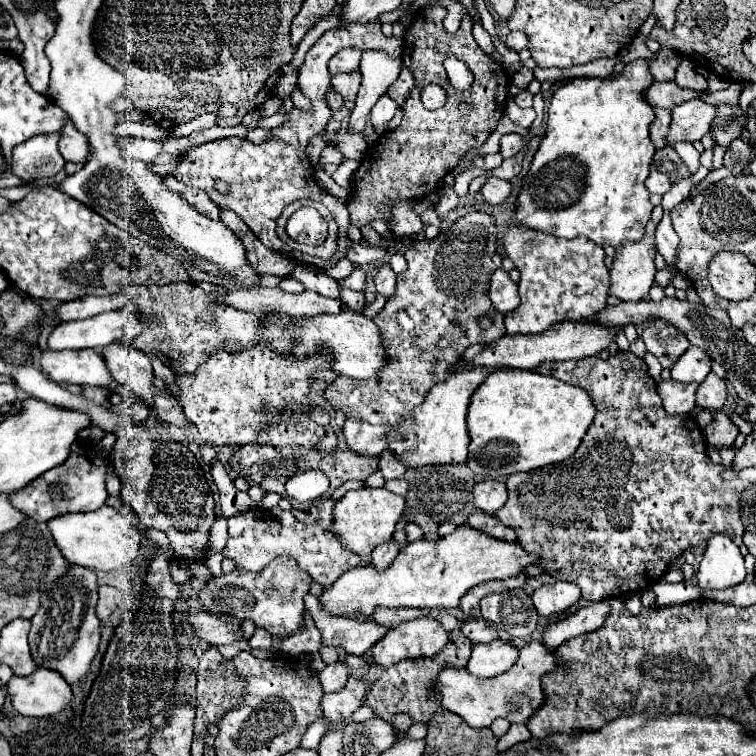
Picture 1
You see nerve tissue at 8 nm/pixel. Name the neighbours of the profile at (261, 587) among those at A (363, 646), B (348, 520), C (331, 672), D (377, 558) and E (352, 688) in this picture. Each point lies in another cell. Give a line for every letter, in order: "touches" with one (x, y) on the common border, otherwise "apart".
A: touches (304, 601)
B: apart
C: apart
D: apart
E: apart

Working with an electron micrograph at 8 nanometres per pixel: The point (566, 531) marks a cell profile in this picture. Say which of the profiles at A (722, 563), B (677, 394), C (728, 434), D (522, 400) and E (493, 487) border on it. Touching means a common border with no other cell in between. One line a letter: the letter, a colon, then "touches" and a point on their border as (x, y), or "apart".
A: touches (721, 532)
B: touches (664, 407)
C: touches (704, 436)
D: touches (584, 433)
E: touches (506, 499)

